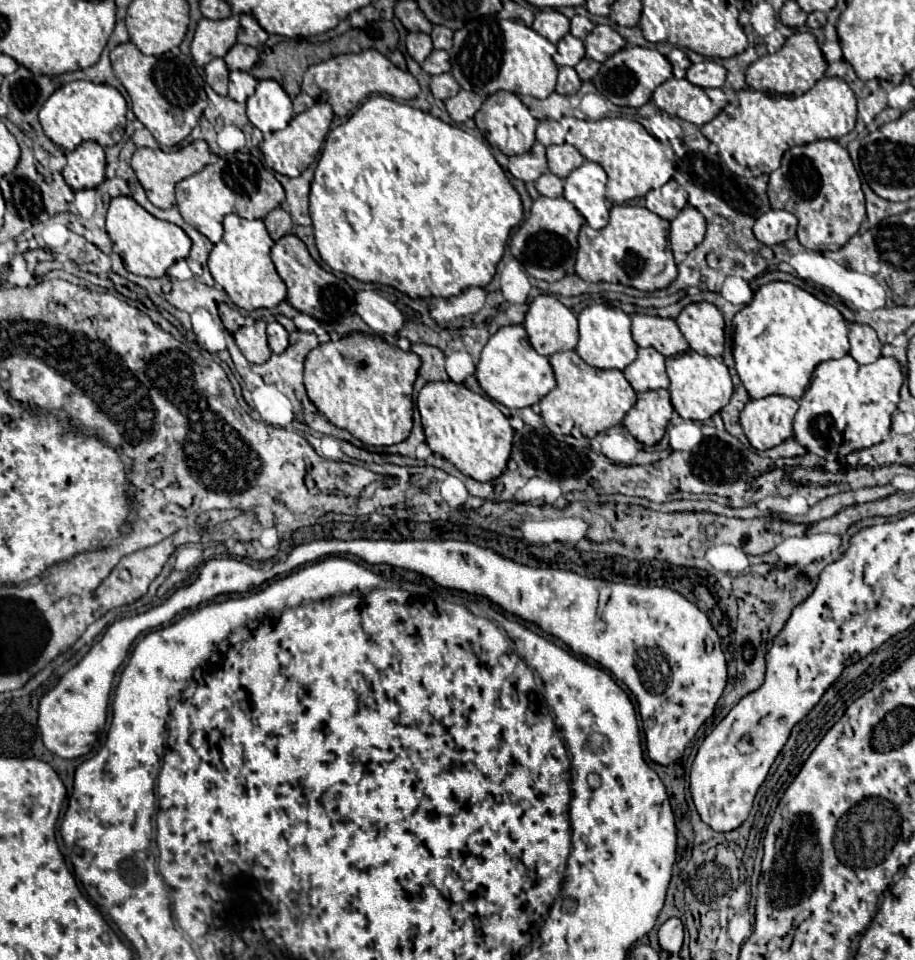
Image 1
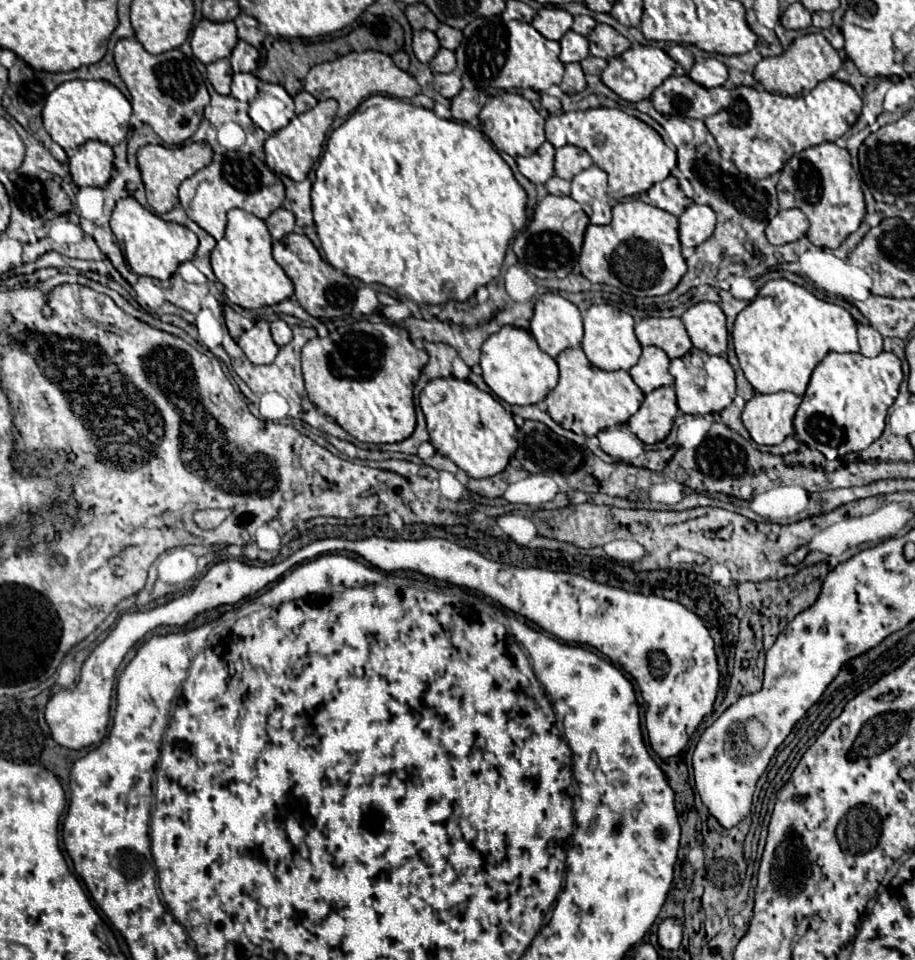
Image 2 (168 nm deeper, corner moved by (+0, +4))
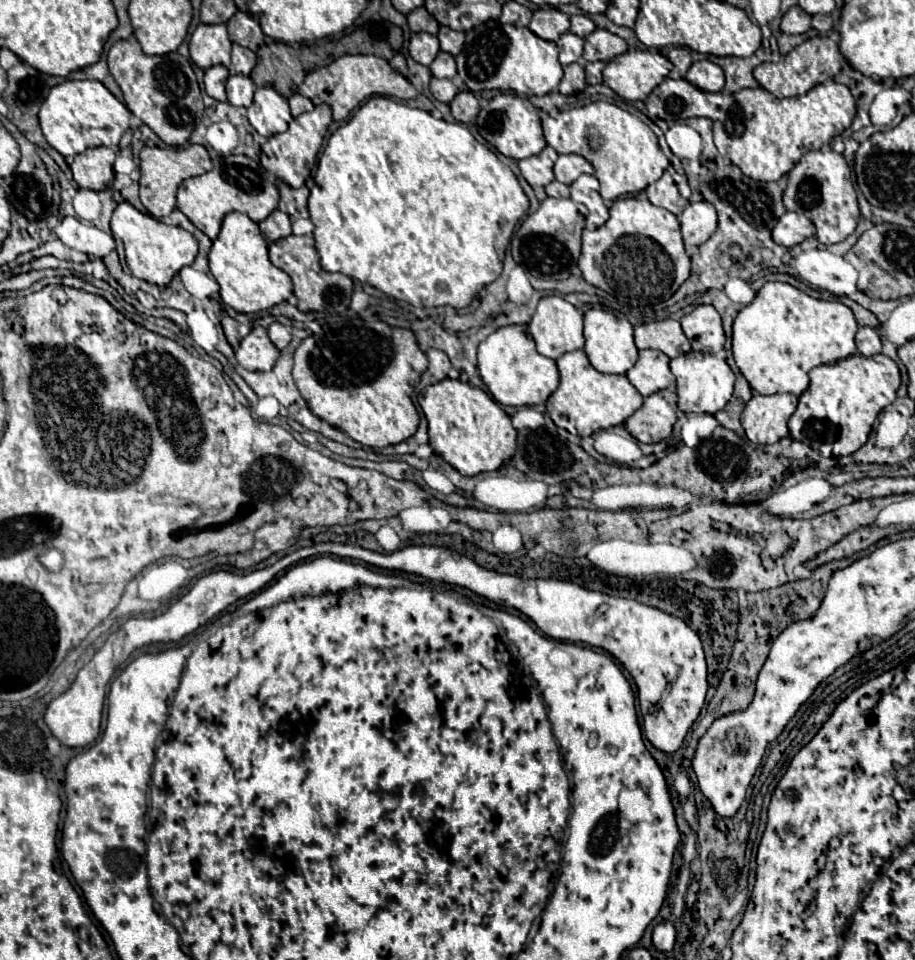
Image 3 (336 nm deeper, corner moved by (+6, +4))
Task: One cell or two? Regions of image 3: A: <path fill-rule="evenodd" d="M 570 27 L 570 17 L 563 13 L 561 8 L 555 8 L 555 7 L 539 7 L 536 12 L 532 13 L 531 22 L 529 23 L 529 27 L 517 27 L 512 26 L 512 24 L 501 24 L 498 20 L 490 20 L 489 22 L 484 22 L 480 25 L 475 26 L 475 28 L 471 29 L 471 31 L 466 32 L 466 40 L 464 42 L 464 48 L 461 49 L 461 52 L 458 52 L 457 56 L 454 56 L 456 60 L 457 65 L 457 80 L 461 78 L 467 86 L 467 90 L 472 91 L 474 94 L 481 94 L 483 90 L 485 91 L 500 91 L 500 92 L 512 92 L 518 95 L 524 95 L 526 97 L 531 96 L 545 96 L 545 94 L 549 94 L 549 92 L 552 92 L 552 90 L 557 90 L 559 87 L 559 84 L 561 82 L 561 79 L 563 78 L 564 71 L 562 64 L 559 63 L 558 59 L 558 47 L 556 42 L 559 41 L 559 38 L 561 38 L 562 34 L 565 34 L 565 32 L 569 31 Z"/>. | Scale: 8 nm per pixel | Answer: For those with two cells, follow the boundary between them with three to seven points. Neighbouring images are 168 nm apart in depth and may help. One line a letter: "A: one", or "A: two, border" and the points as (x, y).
A: two, border (527, 27), (543, 39), (555, 42)

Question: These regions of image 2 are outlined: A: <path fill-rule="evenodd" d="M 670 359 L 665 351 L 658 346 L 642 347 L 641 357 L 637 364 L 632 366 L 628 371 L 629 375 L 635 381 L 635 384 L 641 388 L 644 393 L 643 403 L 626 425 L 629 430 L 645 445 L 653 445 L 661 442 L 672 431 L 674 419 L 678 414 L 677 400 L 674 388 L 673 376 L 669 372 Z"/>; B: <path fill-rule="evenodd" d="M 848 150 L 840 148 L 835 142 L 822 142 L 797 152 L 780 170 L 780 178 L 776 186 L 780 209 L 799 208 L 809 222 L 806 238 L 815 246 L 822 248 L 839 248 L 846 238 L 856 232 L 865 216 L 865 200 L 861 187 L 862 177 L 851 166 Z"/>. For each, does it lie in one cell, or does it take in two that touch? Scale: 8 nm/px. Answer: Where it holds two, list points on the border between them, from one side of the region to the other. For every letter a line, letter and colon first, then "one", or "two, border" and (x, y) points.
A: two, border (671, 386), (663, 385), (644, 394)
B: one

